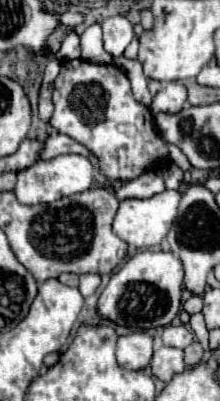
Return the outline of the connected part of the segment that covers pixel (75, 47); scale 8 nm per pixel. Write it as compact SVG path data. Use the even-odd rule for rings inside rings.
M69 32L67 38L63 40L59 52L57 52L57 58L59 60L73 60L73 58L81 58L79 54L81 54L81 50L79 50L79 36L75 32Z

